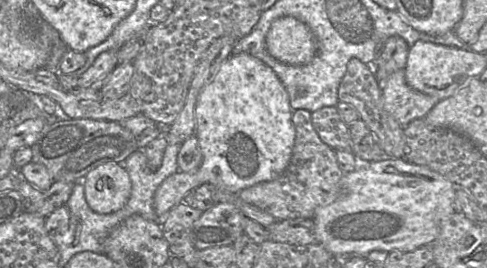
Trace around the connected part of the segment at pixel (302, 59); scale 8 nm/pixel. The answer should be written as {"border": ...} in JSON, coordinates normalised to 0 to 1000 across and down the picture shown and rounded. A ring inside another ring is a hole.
{"border":[[[600,60],[563,75],[544,160],[563,220],[595,243],[628,243],[651,198],[649,146],[637,104]]]}

